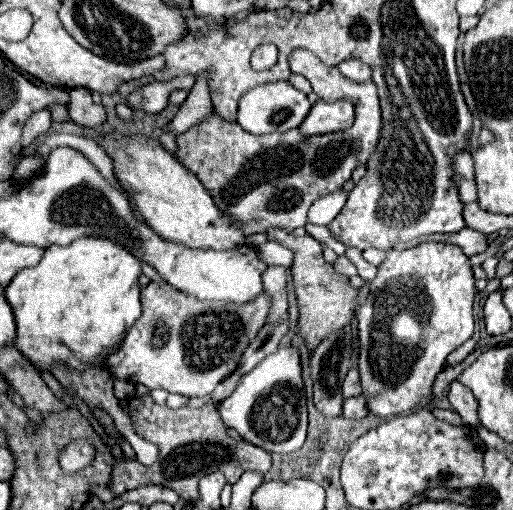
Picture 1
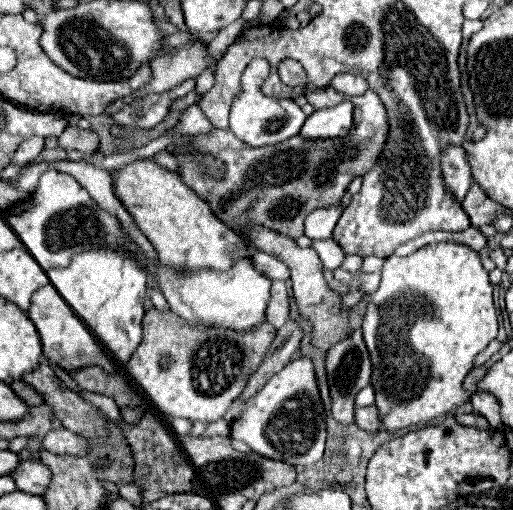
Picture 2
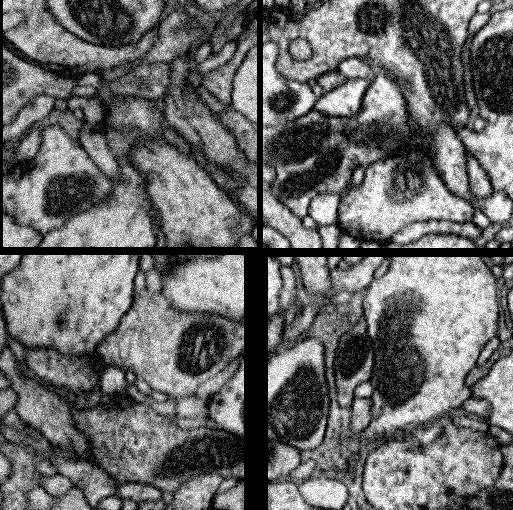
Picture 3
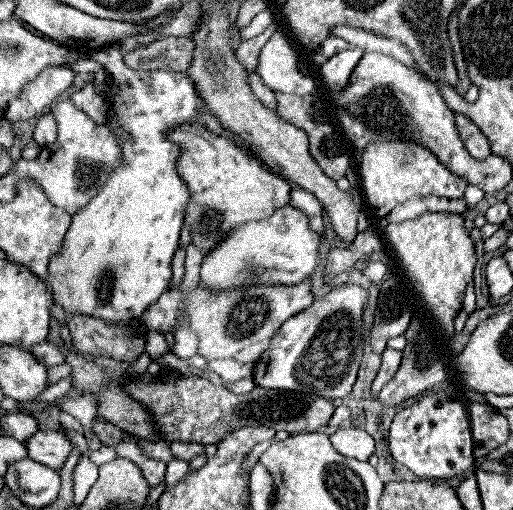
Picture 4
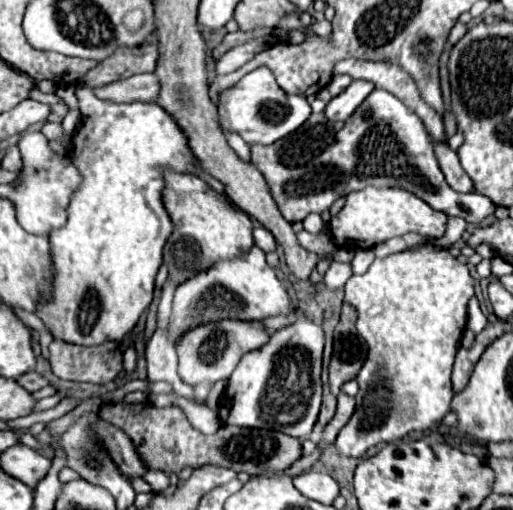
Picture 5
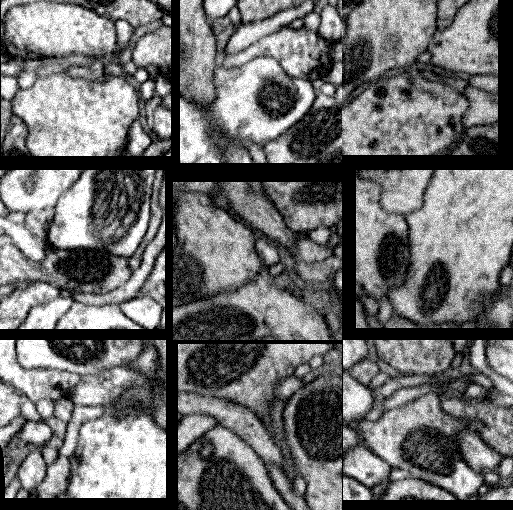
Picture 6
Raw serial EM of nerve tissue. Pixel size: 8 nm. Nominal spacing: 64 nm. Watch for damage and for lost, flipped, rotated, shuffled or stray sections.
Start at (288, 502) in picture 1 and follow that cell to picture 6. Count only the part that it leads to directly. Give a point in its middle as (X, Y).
(144, 311)

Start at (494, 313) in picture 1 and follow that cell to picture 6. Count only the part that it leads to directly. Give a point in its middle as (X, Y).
(166, 126)

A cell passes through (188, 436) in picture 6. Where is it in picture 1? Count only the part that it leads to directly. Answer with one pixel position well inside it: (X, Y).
(335, 116)

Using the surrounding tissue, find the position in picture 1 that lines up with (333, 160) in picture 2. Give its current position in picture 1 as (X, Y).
(337, 153)

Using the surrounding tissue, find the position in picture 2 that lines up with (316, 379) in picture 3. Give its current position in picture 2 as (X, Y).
(315, 391)

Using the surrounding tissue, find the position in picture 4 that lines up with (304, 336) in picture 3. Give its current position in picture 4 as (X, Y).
(335, 292)

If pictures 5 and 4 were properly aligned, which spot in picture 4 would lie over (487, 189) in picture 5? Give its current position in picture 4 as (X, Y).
(505, 146)

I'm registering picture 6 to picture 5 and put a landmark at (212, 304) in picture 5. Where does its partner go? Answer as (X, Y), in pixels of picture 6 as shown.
(211, 326)

